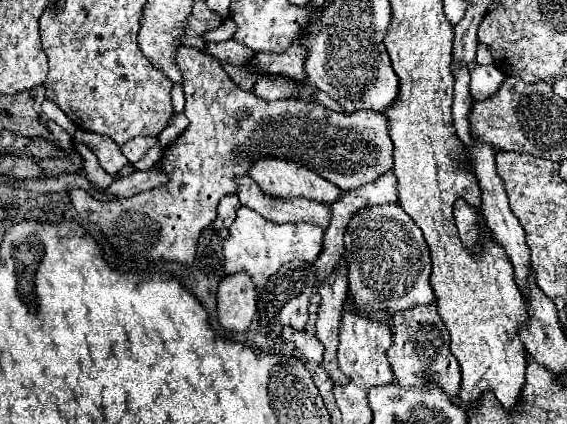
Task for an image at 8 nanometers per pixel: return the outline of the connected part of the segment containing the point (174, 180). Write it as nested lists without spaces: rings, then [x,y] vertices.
[[[179,45],[175,53],[175,63],[183,75],[185,89],[185,109],[183,115],[189,119],[189,127],[171,143],[157,169],[169,175],[167,185],[137,193],[129,199],[113,199],[113,201],[97,201],[85,189],[69,191],[71,203],[81,219],[91,225],[97,225],[103,239],[115,253],[115,261],[121,267],[137,269],[141,265],[153,261],[177,261],[191,265],[195,261],[197,239],[203,229],[207,229],[217,217],[217,205],[225,195],[237,195],[237,177],[249,175],[251,163],[261,157],[277,157],[285,161],[299,163],[319,173],[323,179],[335,183],[343,191],[357,189],[369,181],[375,181],[387,169],[393,167],[393,143],[389,137],[387,117],[383,113],[359,111],[359,113],[339,113],[331,111],[323,105],[303,101],[303,99],[279,99],[265,101],[257,97],[253,91],[243,91],[235,85],[221,63],[203,51]]]

